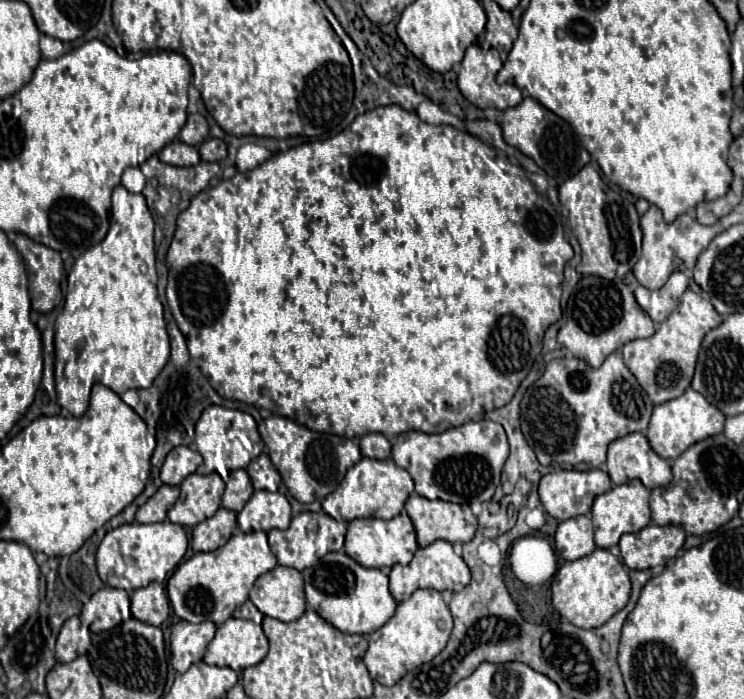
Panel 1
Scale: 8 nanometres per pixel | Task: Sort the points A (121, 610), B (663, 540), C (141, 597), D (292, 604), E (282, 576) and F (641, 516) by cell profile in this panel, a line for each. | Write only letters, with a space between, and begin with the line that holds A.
A
B
C
D E
F

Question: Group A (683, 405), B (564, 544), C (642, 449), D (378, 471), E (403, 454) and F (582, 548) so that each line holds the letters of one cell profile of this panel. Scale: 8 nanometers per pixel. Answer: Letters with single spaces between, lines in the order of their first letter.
A
B F
C
D
E

